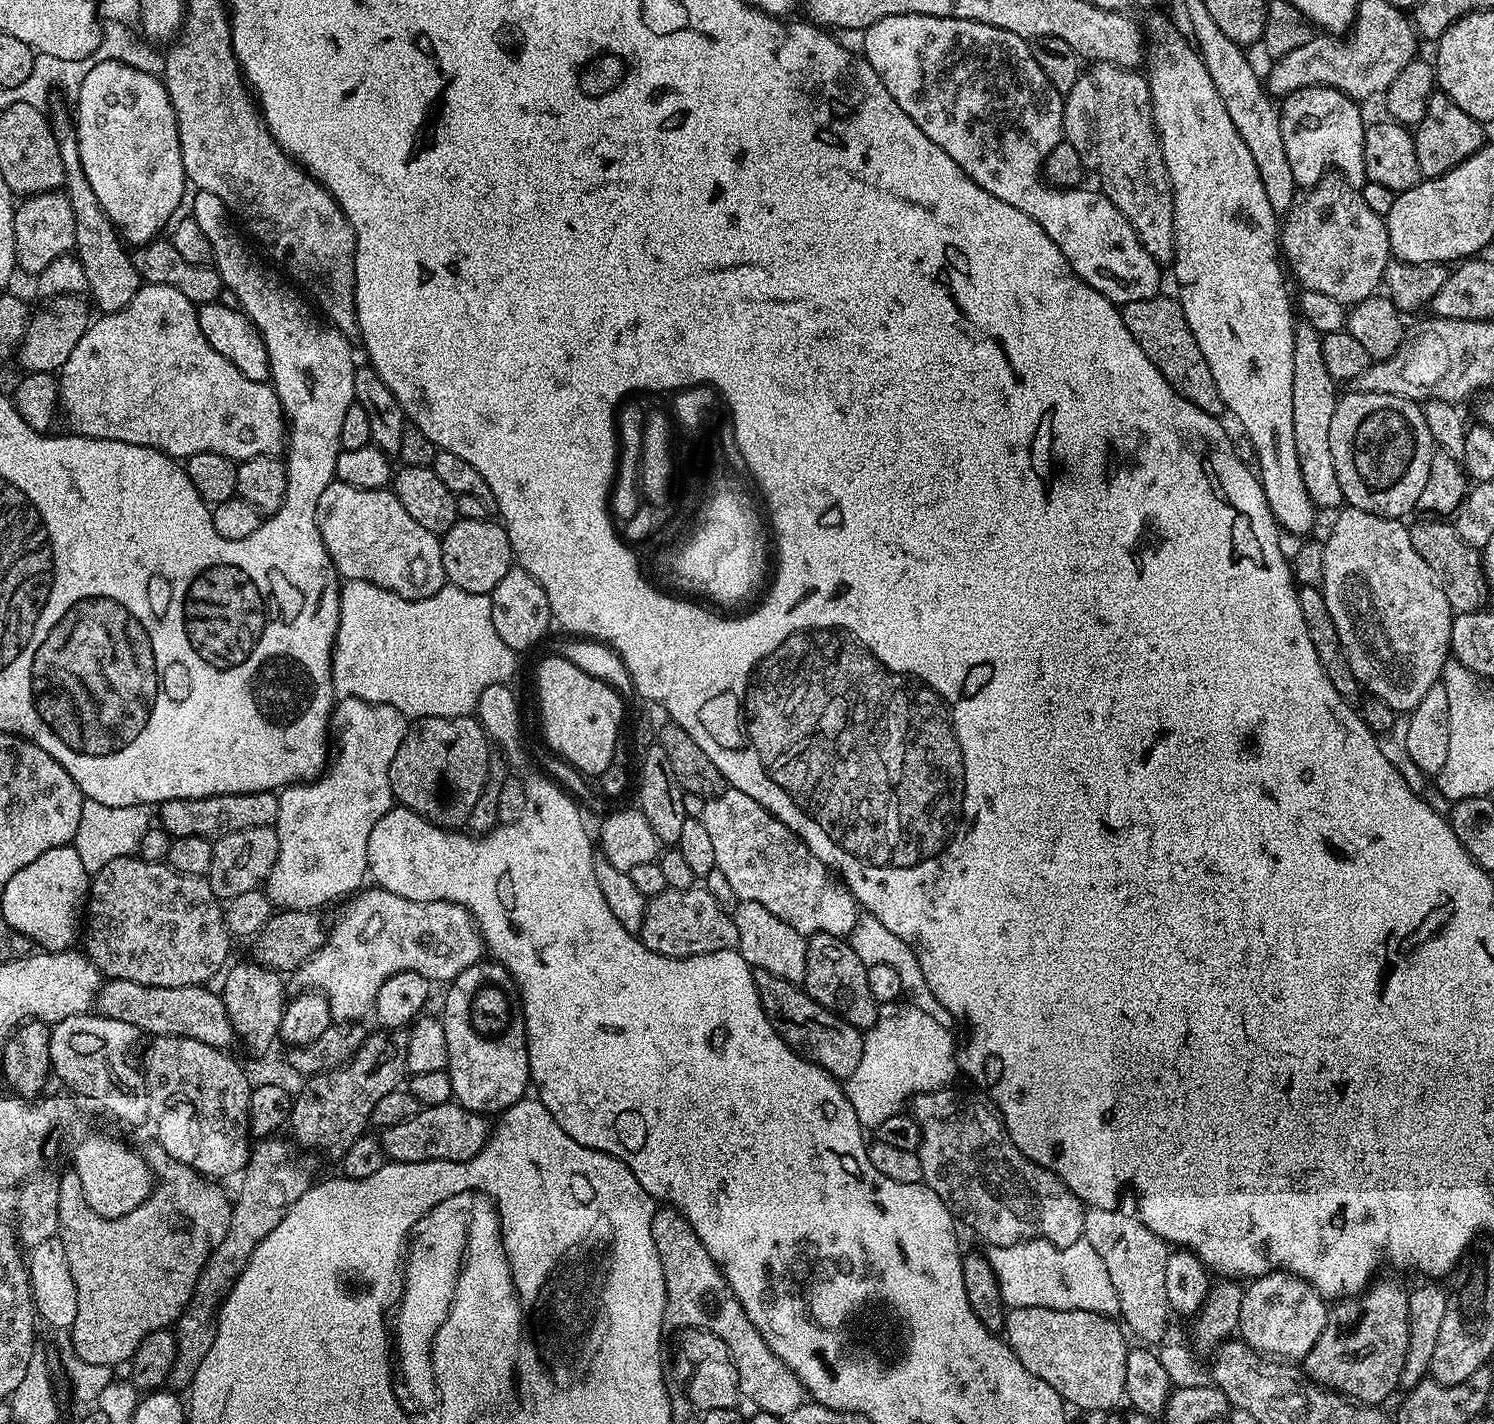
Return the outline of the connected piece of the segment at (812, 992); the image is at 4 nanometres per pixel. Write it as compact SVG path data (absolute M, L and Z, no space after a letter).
M813 932L807 937L806 974L802 987L814 1002L826 1006L826 1010L837 1012L850 1026L867 1030L876 1025L877 1003L870 994L870 982L866 979L868 966L854 952L849 941L825 932Z

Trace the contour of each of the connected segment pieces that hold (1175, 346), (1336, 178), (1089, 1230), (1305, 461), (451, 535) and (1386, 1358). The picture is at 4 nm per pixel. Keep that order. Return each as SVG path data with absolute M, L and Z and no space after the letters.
M1157 294L1123 305L1120 308L1122 322L1126 322L1126 330L1130 330L1138 346L1146 350L1146 358L1150 358L1150 362L1158 366L1162 378L1170 382L1170 386L1179 396L1186 398L1186 402L1198 406L1198 410L1219 417L1225 411L1225 406L1218 394L1218 386L1214 386L1214 374L1210 374L1210 366L1206 366L1202 350L1198 350L1198 342L1186 322L1186 314L1179 299L1172 297L1171 300L1164 295Z
M1326 174L1312 188L1297 195L1290 210L1283 213L1278 243L1287 271L1291 275L1293 272L1307 291L1327 294L1345 306L1362 302L1381 287L1384 271L1392 256L1384 217L1370 210L1363 201L1362 192L1349 185L1339 174Z
M1088 1208L1085 1211L1083 1239L1088 1240L1094 1250L1098 1250L1106 1270L1110 1270L1110 1282L1114 1282L1114 1290L1118 1290L1120 1299L1119 1319L1126 1325L1127 1331L1131 1335L1133 1332L1140 1342L1163 1341L1170 1317L1165 1289L1169 1245L1158 1238L1154 1230L1140 1223L1139 1219L1132 1217L1131 1220L1123 1216L1120 1210L1110 1208Z
M1303 322L1294 330L1294 450L1298 450L1298 466L1302 470L1302 482L1306 482L1306 494L1310 494L1317 509L1336 510L1344 504L1342 486L1338 486L1338 470L1334 470L1334 454L1330 454L1330 418L1334 418L1338 399L1337 381L1333 380L1326 361L1322 358L1322 333Z
M492 518L457 519L456 524L450 526L448 532L443 533L440 549L445 581L470 594L489 595L494 590L494 586L498 586L498 582L502 582L502 578L506 578L506 574L514 566L508 531L504 529L503 523Z
M1373 1279L1359 1294L1353 1294L1328 1309L1326 1328L1314 1342L1314 1350L1306 1354L1302 1362L1305 1376L1321 1388L1331 1388L1357 1404L1383 1405L1384 1399L1395 1388L1401 1387L1400 1375L1406 1362L1406 1346L1410 1342L1410 1322L1408 1321L1408 1292L1392 1280Z

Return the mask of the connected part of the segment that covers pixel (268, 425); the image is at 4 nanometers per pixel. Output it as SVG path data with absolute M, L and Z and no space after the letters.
M147 282L141 283L138 294L117 312L106 312L97 315L89 323L88 328L78 338L77 344L69 352L66 362L61 365L58 371L58 383L60 385L60 408L62 416L68 419L68 424L73 433L78 436L88 436L92 440L117 440L118 442L130 442L131 444L141 444L156 448L159 452L173 458L187 458L194 454L222 454L226 458L237 462L249 460L255 456L280 456L286 448L286 417L284 408L280 405L280 399L271 383L254 382L234 366L202 334L202 326L198 326L197 305L186 298L186 294L181 294L179 290L174 290L174 286L158 286Z

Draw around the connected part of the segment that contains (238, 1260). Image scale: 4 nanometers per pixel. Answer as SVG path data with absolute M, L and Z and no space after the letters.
M261 1139L257 1143L260 1145L251 1149L248 1166L242 1172L244 1181L240 1184L240 1193L234 1196L230 1230L204 1263L192 1300L174 1325L176 1357L168 1379L173 1389L187 1389L191 1385L202 1358L206 1358L214 1342L218 1298L227 1296L256 1247L265 1240L266 1234L270 1234L270 1230L274 1230L274 1226L286 1218L290 1206L294 1206L294 1202L298 1202L298 1198L302 1198L302 1194L306 1194L306 1190L314 1183L311 1166L302 1157L296 1156L297 1149L287 1139L280 1139Z

